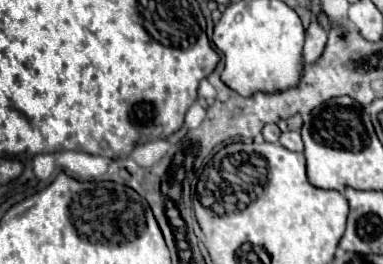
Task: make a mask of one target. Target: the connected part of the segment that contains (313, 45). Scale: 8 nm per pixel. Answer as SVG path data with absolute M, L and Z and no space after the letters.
M311 19L311 25L307 27L305 47L303 47L305 63L317 63L325 45L327 45L327 31L315 19Z

